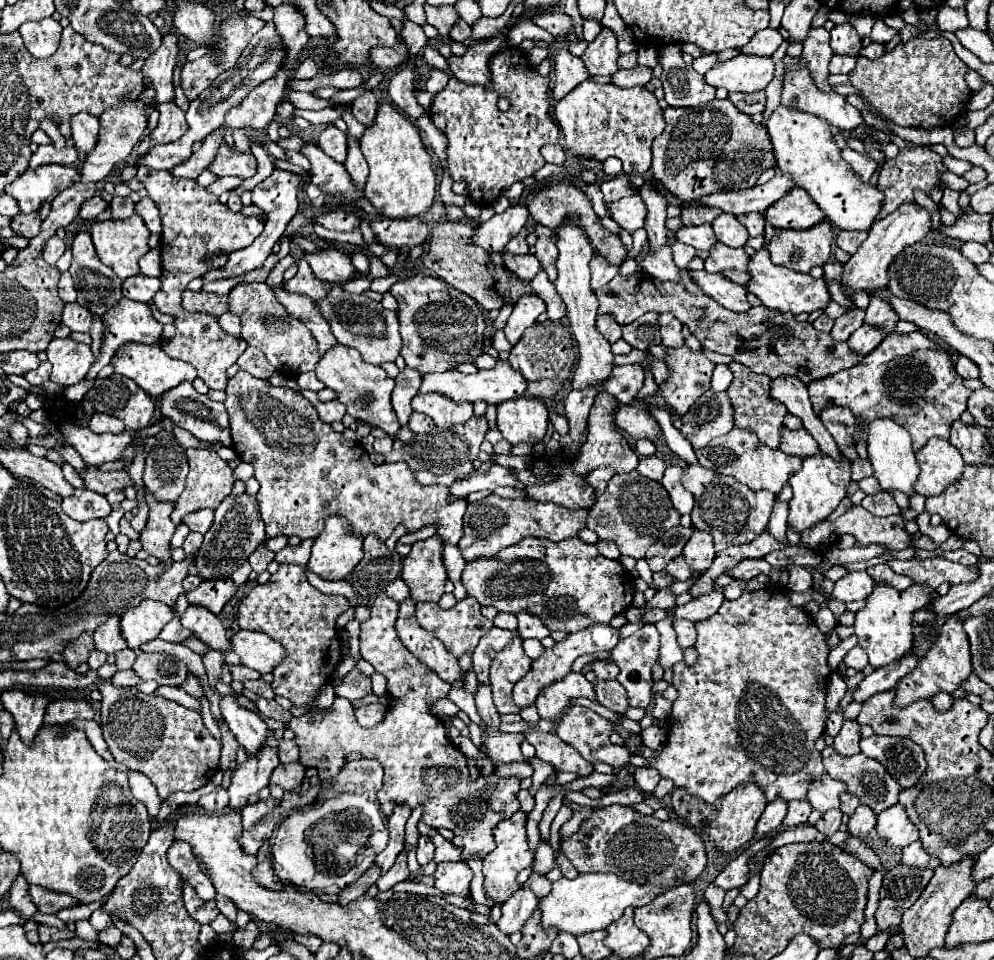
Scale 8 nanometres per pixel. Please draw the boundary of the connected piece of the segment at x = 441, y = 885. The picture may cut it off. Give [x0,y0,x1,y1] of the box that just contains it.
[434,862,474,910]

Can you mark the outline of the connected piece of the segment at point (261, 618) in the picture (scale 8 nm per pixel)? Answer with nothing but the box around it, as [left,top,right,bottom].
[238,564,350,706]

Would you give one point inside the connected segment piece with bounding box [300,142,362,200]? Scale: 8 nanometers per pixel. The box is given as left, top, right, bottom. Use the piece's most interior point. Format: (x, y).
(329, 176)

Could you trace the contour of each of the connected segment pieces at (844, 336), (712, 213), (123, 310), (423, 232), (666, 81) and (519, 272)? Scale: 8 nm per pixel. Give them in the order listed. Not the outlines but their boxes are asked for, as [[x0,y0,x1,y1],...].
[[832,308,864,342],[682,206,722,226],[86,298,168,380],[370,218,430,248],[660,44,714,108],[502,250,542,282]]

